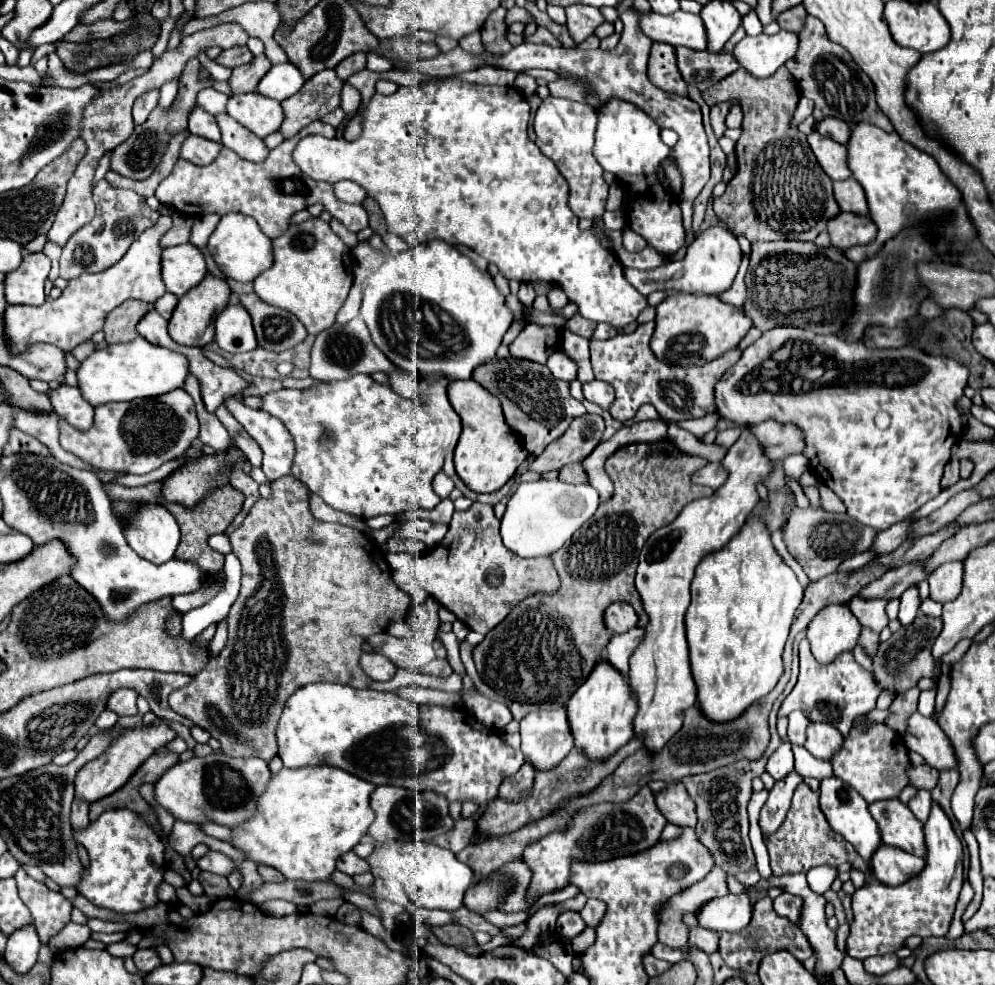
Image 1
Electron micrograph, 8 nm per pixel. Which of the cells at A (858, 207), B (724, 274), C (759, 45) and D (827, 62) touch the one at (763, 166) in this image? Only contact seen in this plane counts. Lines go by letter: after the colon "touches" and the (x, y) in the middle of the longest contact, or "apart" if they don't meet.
A: touches (835, 196)
B: touches (729, 230)
C: touches (760, 77)
D: touches (793, 79)

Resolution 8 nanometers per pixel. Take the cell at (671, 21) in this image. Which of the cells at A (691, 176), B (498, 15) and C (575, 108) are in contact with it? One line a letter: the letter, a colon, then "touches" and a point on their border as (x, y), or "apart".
A: touches (639, 26)
B: apart
C: apart

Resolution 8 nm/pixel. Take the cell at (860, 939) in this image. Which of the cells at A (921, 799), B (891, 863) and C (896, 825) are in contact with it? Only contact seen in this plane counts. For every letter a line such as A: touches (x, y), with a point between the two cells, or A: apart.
A: touches (929, 811)
B: touches (904, 881)
C: touches (925, 840)

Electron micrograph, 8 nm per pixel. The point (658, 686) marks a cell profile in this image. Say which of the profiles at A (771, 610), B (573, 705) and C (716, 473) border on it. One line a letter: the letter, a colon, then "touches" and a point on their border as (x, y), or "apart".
A: touches (690, 603)
B: touches (636, 702)
C: touches (726, 474)

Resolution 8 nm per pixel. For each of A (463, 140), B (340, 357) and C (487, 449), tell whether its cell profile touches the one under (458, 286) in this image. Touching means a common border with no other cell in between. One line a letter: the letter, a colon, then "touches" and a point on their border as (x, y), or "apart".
A: touches (433, 239)
B: touches (389, 359)
C: touches (460, 380)

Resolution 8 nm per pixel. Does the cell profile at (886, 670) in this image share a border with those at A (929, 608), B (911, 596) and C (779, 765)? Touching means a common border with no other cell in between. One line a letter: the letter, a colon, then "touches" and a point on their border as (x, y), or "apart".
A: touches (929, 616)
B: touches (911, 622)
C: apart

